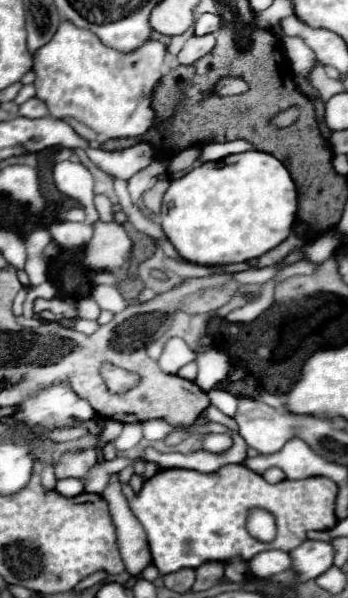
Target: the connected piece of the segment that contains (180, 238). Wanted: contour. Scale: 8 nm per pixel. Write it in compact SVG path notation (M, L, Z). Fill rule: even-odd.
M249 150L243 154L233 154L217 162L205 162L171 182L169 190L163 196L163 206L159 214L161 228L167 240L175 246L177 254L183 260L205 264L205 266L223 266L223 264L237 264L249 262L277 244L281 244L295 222L297 212L297 188L287 172L287 168L271 154Z

